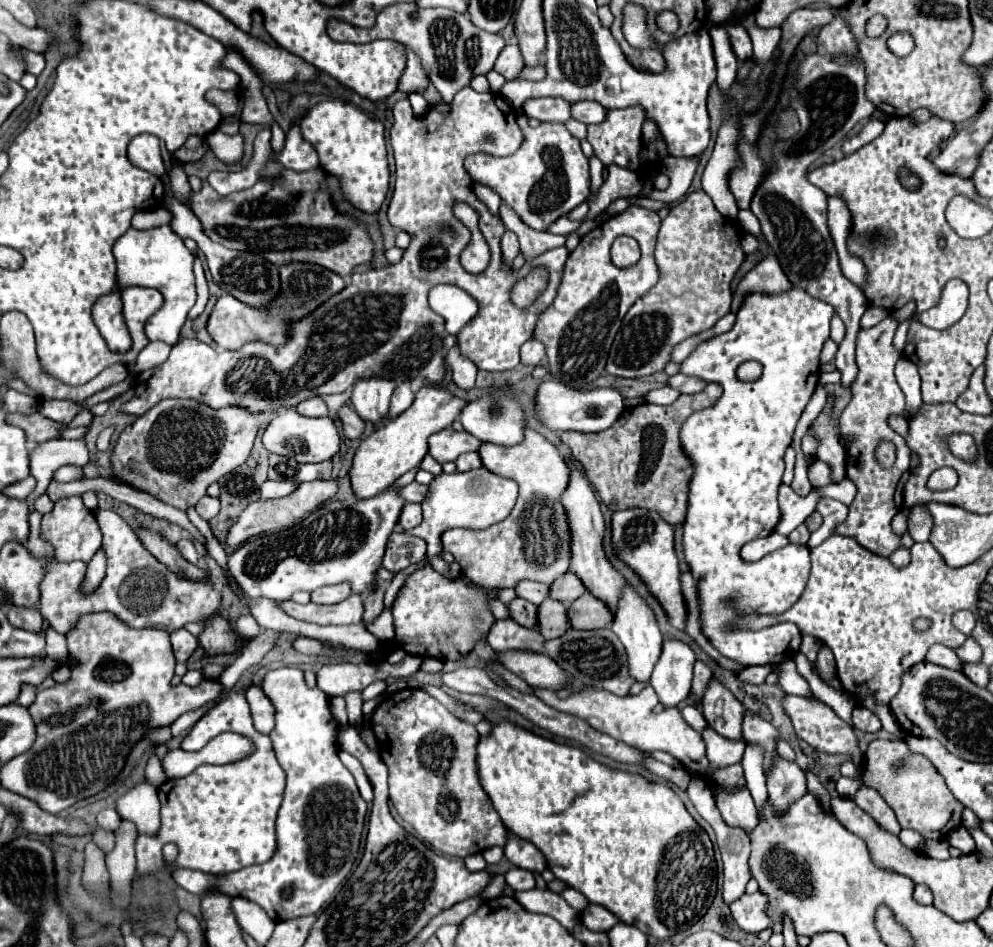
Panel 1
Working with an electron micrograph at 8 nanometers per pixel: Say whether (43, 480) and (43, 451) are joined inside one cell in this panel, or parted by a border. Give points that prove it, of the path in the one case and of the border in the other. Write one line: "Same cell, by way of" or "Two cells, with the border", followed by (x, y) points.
Same cell, by way of (37, 466)

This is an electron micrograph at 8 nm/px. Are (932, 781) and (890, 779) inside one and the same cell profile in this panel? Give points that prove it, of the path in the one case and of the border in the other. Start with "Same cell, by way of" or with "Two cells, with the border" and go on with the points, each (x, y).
Same cell, by way of (913, 778)

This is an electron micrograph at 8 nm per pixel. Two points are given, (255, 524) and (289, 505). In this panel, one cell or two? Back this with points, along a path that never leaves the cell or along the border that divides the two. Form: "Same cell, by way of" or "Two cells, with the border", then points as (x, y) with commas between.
Same cell, by way of (272, 509)

